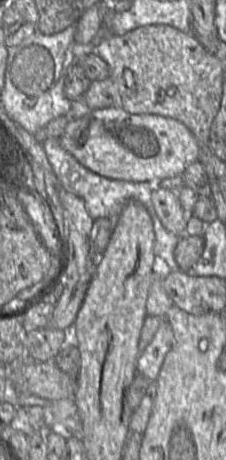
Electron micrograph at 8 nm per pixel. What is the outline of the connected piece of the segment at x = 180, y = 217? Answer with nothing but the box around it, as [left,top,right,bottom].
[151,188,187,237]

